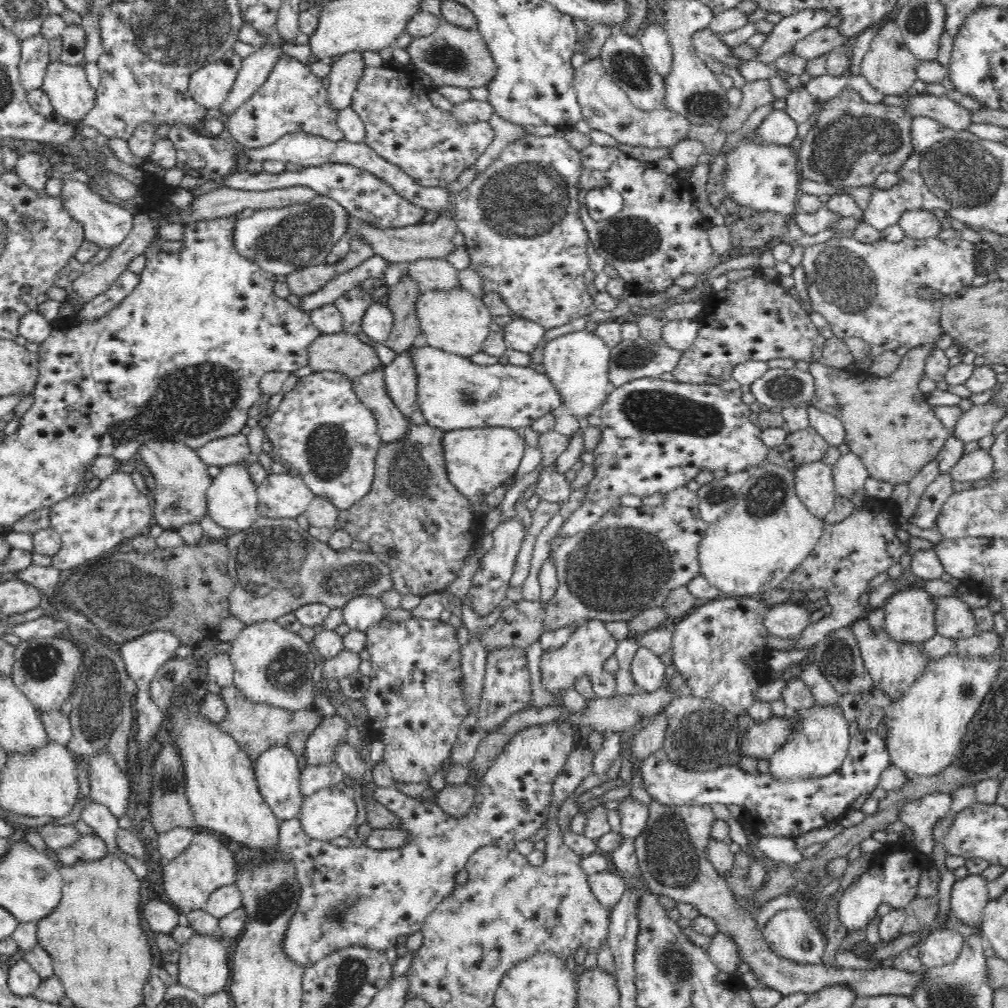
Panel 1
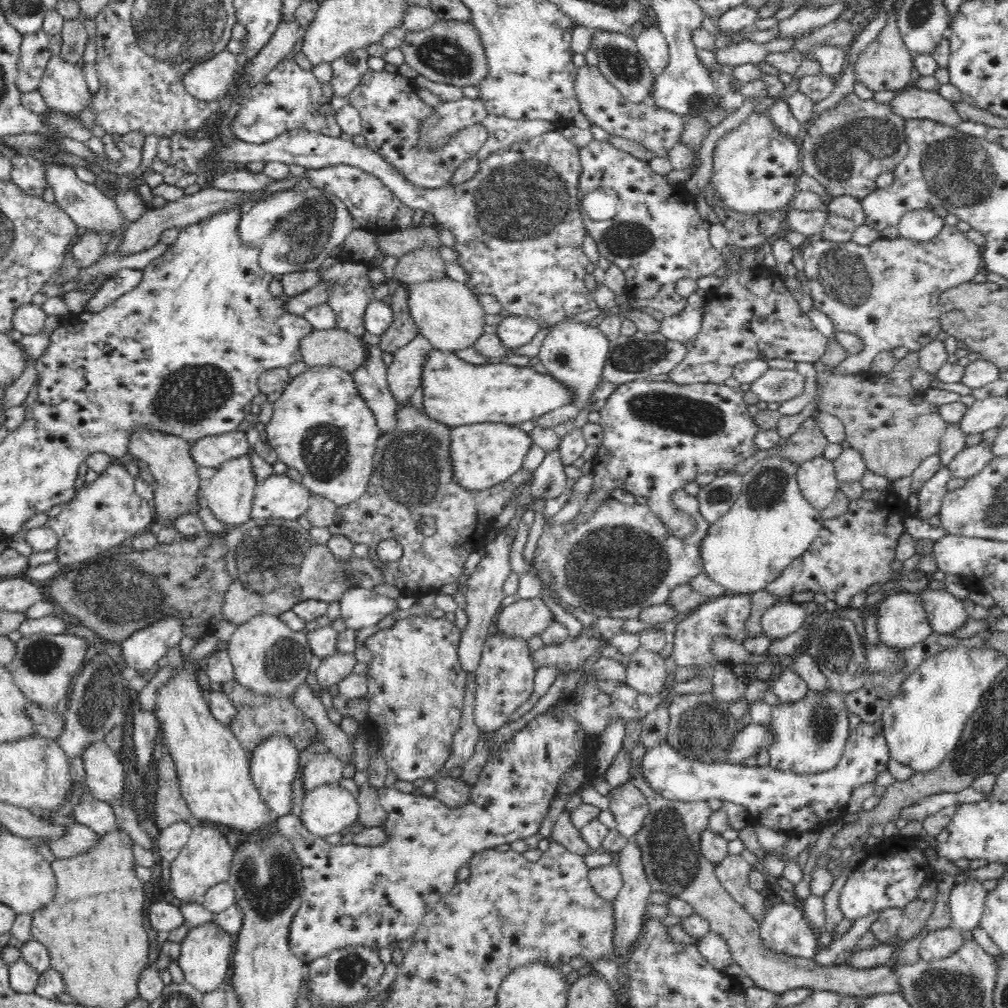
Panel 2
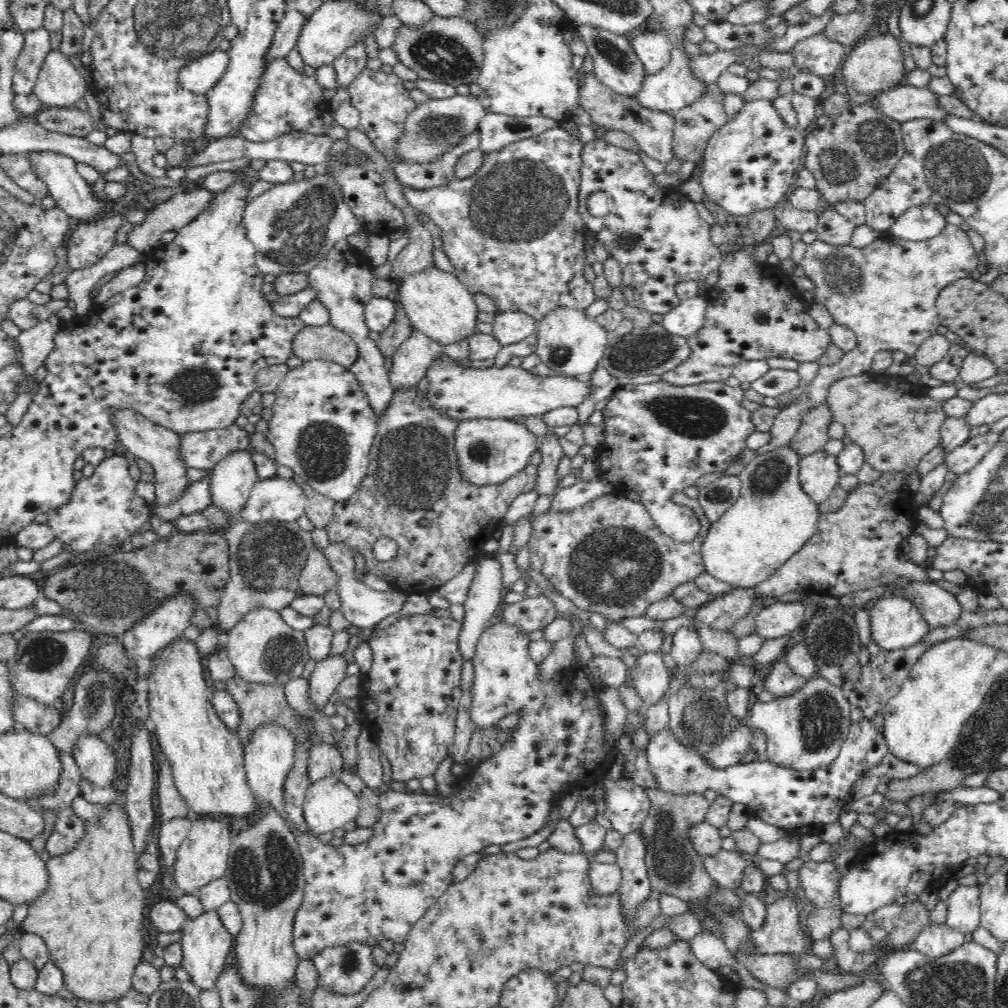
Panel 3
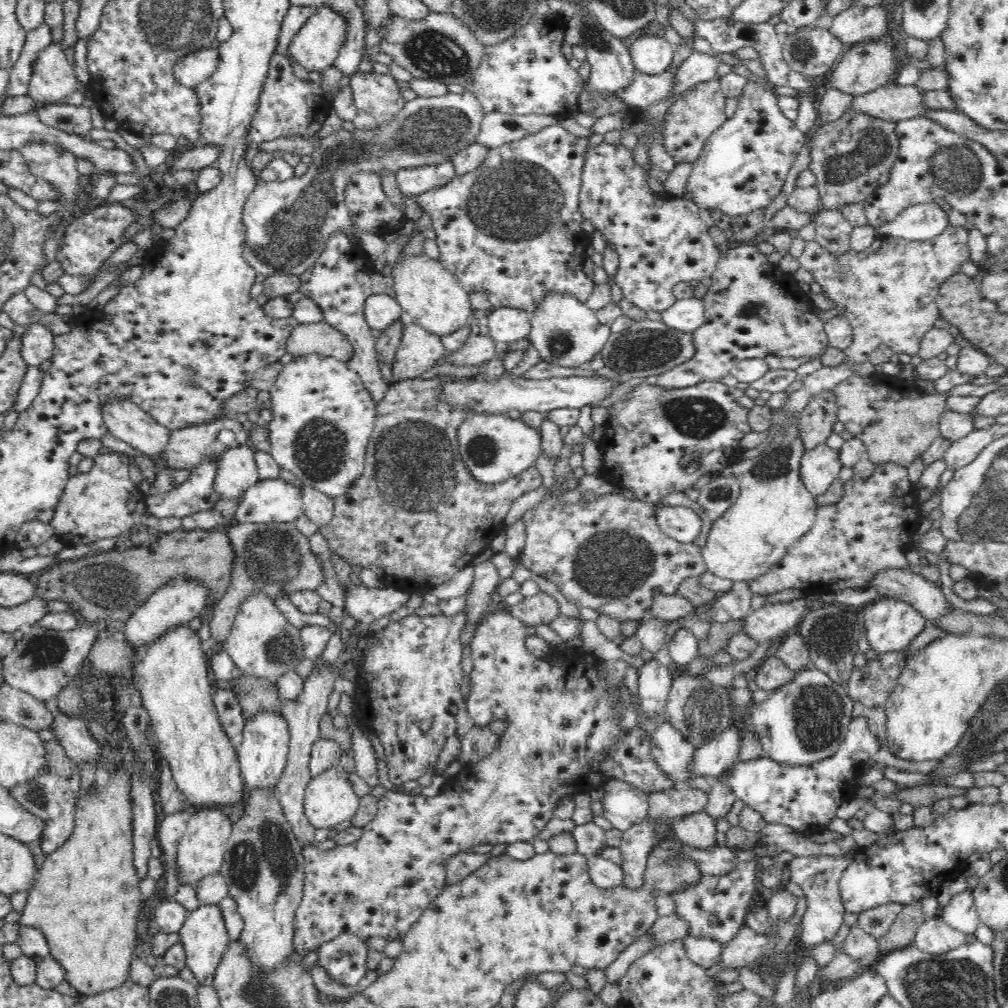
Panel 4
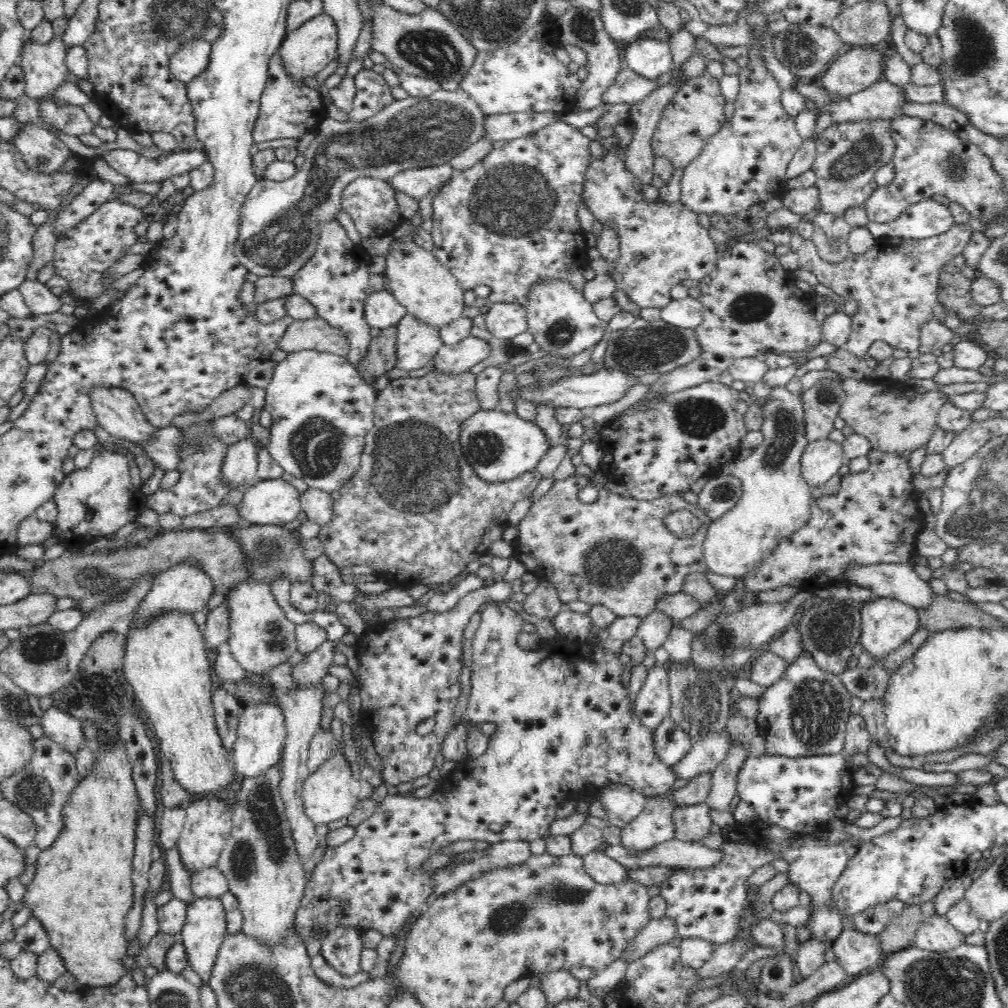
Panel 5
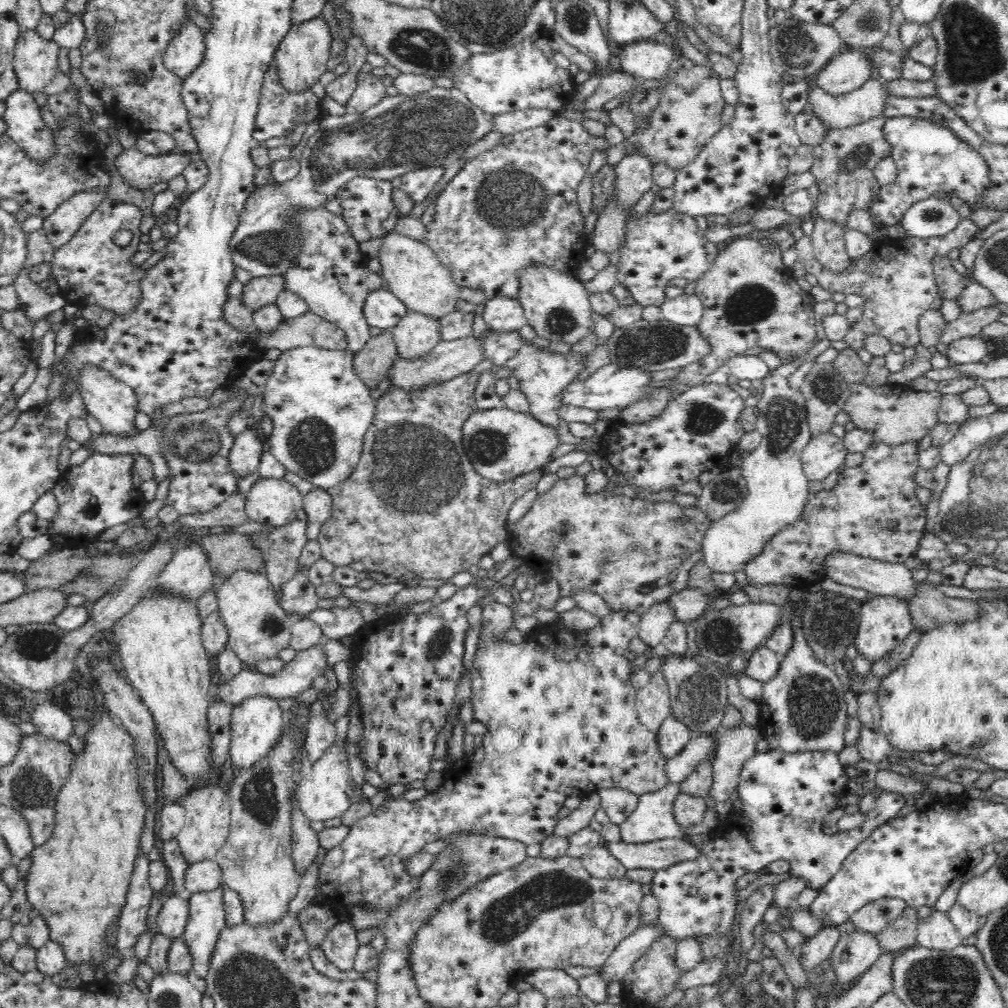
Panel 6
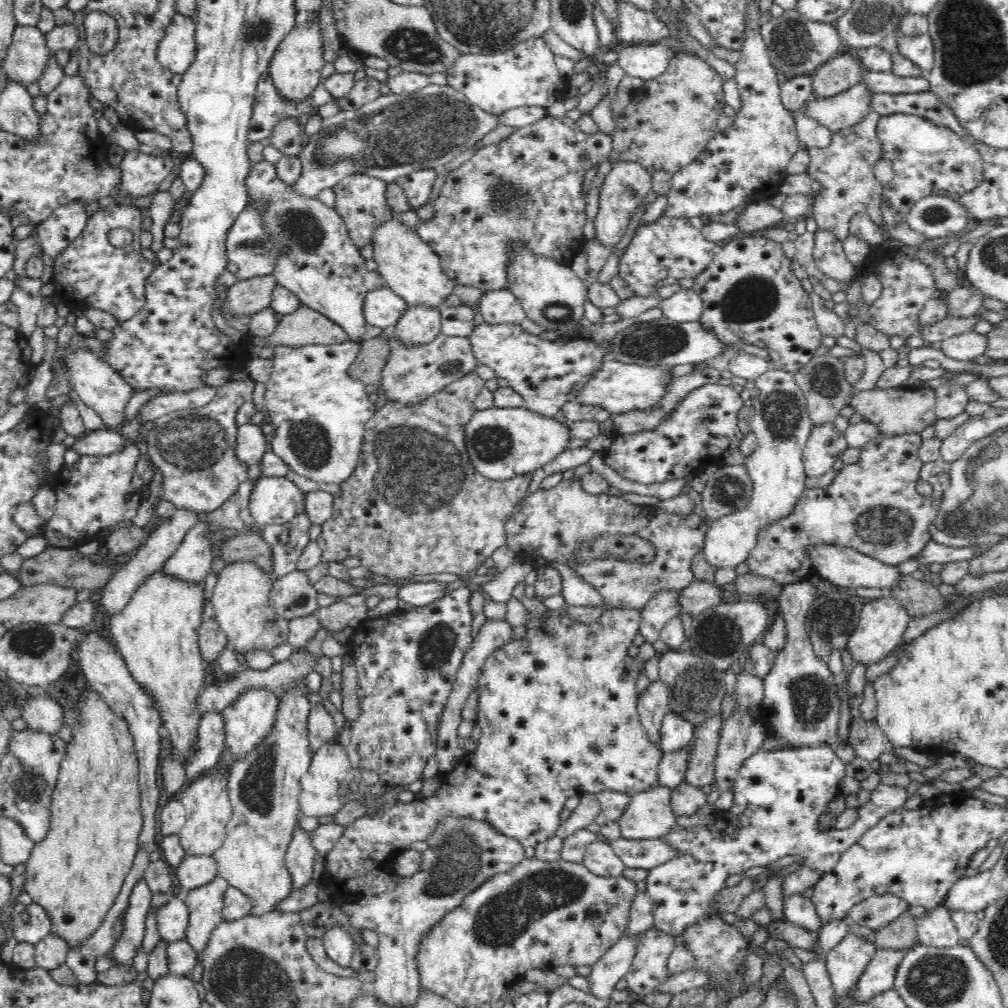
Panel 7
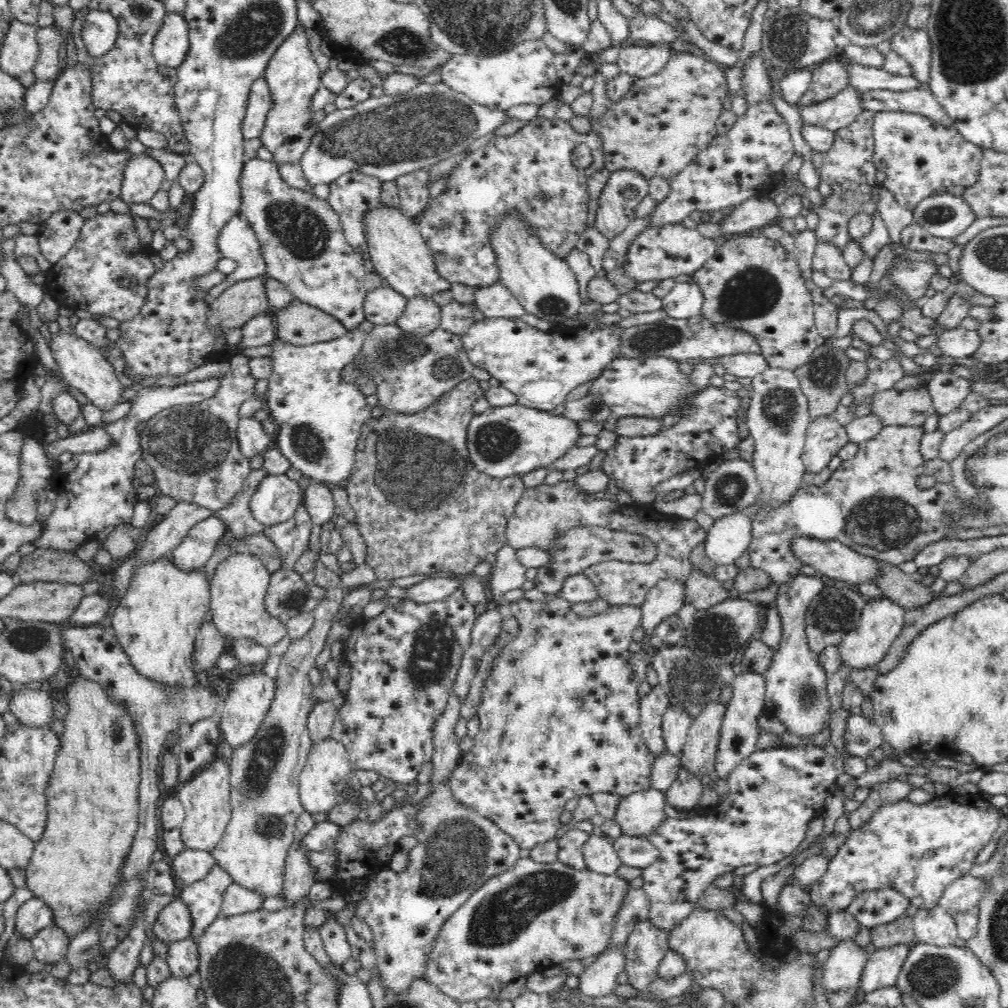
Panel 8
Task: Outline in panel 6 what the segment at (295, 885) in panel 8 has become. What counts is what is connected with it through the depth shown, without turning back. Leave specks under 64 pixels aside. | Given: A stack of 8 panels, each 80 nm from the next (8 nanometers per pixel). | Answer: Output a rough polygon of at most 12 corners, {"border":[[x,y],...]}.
{"border":[[292,798],[292,859],[303,877],[320,848],[318,833]]}

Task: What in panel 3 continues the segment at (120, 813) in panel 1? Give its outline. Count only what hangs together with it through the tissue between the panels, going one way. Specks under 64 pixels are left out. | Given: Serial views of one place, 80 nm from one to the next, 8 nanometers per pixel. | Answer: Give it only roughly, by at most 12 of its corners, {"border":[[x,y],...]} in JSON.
{"border":[[82,734],[73,758],[82,778],[98,788],[117,778],[113,750]]}

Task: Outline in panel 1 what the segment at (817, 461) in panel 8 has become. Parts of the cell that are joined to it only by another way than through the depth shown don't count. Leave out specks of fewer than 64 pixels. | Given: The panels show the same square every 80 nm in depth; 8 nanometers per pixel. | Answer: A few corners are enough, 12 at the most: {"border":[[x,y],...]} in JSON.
{"border":[[823,460],[795,470],[795,489],[823,519],[836,504],[833,467]]}

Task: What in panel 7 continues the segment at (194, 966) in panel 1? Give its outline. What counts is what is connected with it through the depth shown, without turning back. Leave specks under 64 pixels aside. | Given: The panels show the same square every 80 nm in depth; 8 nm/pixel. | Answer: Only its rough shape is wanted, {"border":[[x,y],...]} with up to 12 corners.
{"border":[[218,874],[192,890],[185,939],[198,953],[192,981],[202,980],[202,952],[223,920],[228,881]]}

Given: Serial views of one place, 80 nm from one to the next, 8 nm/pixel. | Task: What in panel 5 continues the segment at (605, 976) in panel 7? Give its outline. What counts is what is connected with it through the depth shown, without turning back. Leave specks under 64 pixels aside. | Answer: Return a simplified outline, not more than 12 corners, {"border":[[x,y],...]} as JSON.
{"border":[[670,917],[652,919],[620,957],[636,960],[670,942],[678,929]]}

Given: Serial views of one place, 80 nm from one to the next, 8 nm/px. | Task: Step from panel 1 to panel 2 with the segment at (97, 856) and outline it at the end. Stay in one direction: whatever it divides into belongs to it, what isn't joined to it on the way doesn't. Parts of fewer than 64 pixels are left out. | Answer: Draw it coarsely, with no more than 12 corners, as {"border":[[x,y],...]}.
{"border":[[78,822],[49,843],[56,859],[86,854],[99,835]]}

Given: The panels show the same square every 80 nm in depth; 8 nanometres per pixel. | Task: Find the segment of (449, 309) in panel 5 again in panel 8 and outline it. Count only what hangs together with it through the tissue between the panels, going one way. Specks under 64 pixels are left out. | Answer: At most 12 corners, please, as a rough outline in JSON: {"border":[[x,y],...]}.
{"border":[[401,209],[366,212],[374,272],[402,297],[450,290]]}

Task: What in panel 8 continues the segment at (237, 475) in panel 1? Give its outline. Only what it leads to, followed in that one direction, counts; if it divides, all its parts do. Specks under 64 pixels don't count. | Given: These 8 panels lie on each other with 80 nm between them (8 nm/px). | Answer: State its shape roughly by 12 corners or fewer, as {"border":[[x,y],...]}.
{"border":[[254,417],[239,420],[237,437],[246,458],[274,441]]}

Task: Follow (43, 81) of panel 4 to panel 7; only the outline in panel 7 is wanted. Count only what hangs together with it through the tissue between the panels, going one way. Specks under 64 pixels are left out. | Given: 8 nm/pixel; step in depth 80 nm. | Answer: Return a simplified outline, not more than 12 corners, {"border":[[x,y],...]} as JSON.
{"border":[[16,26],[3,71],[38,84],[50,49],[37,26]]}

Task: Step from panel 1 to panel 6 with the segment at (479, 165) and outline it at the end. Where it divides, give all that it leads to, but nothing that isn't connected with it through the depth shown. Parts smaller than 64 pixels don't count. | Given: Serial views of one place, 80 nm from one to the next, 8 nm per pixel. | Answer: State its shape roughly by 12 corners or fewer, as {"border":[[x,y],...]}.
{"border":[[547,108],[496,114],[492,131],[505,137],[546,126],[556,111]]}

